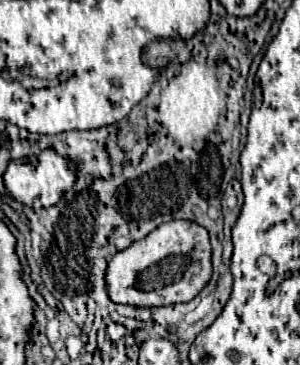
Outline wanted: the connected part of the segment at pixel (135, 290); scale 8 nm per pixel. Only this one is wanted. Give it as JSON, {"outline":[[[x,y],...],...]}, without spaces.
{"outline":[[[171,220],[117,252],[109,262],[105,280],[113,302],[147,308],[193,300],[205,288],[211,274],[211,242],[207,228],[191,220]]]}

